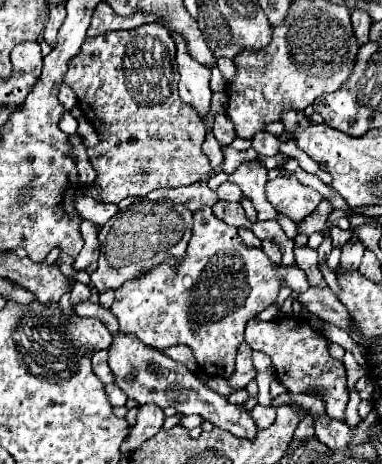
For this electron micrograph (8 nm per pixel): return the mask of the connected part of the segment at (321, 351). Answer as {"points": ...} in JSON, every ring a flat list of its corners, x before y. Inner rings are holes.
{"points":[[283,316,269,322,249,322,245,328,245,342,253,350,261,350,267,354,275,366,277,380,289,390,289,392,307,392,311,388,321,390,321,398,327,402,327,416,345,420,345,408,349,402,349,392,345,384,345,366,343,362,329,356,327,340,311,330,309,322,305,318,293,318]]}

